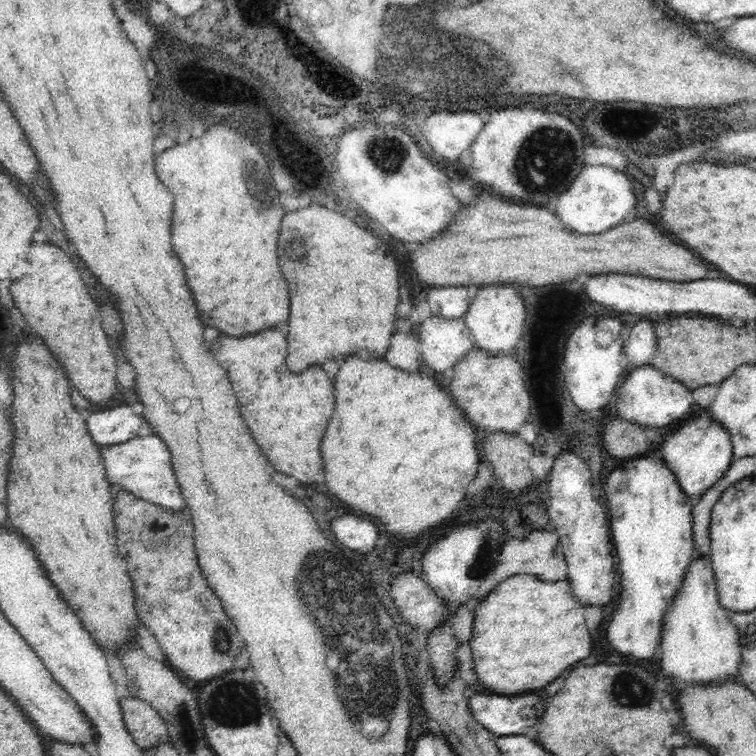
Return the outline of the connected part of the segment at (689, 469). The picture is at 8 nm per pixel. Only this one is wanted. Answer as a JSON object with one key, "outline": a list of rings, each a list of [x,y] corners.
{"outline":[[[704,410],[698,411],[694,420],[688,420],[680,426],[678,432],[668,436],[662,444],[662,450],[656,448],[664,464],[673,472],[676,482],[686,496],[701,496],[717,480],[720,480],[733,461],[733,446],[728,431],[712,420]]]}

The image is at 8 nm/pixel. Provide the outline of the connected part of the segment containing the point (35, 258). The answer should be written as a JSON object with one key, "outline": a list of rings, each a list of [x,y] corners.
{"outline":[[[32,242],[27,248],[27,258],[32,262],[32,274],[10,286],[18,312],[60,360],[72,389],[78,388],[80,395],[90,404],[108,403],[119,387],[116,382],[116,358],[112,356],[112,346],[108,344],[108,336],[98,316],[98,306],[90,298],[78,266],[62,248],[52,244]]]}

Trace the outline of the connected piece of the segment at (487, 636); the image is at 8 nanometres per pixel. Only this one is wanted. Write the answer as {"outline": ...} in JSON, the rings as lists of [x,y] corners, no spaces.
{"outline":[[[517,574],[499,582],[486,596],[486,600],[476,608],[474,632],[470,640],[474,670],[484,688],[496,694],[506,694],[506,696],[534,692],[554,682],[572,664],[590,656],[592,638],[586,628],[584,606],[578,604],[578,600],[572,596],[570,590],[567,579],[544,582],[531,574]]]}

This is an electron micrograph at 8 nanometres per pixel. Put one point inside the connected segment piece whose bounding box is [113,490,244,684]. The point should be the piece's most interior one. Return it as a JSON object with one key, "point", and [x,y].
{"point":[174,602]}

